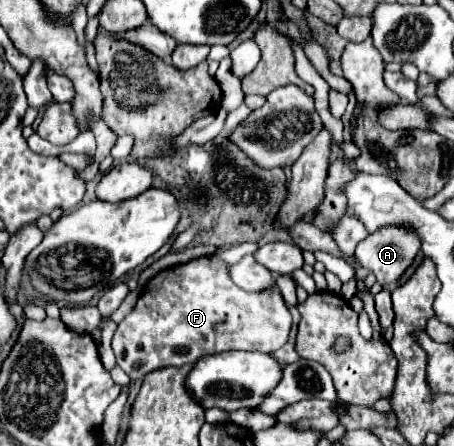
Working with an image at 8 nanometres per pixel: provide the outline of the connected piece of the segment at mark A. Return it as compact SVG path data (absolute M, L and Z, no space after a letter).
M380 230L356 246L356 260L370 270L382 286L394 284L412 264L420 242L406 230Z

